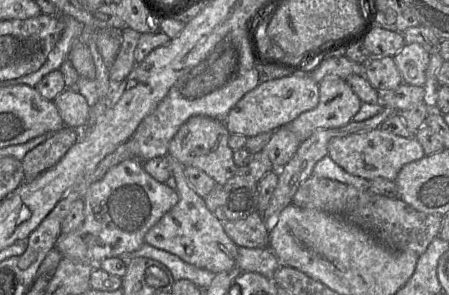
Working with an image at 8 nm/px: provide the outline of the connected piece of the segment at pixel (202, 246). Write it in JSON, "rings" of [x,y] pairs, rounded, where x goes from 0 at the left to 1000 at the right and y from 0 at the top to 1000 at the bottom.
{"rings":[[[374,529],[381,597],[392,614],[392,651],[399,661],[394,692],[376,712],[323,797],[323,824],[396,868],[403,881],[477,929],[514,915],[528,905],[530,834],[512,810],[499,780],[497,759],[465,715],[454,675],[448,671],[421,627],[403,553]]]}

